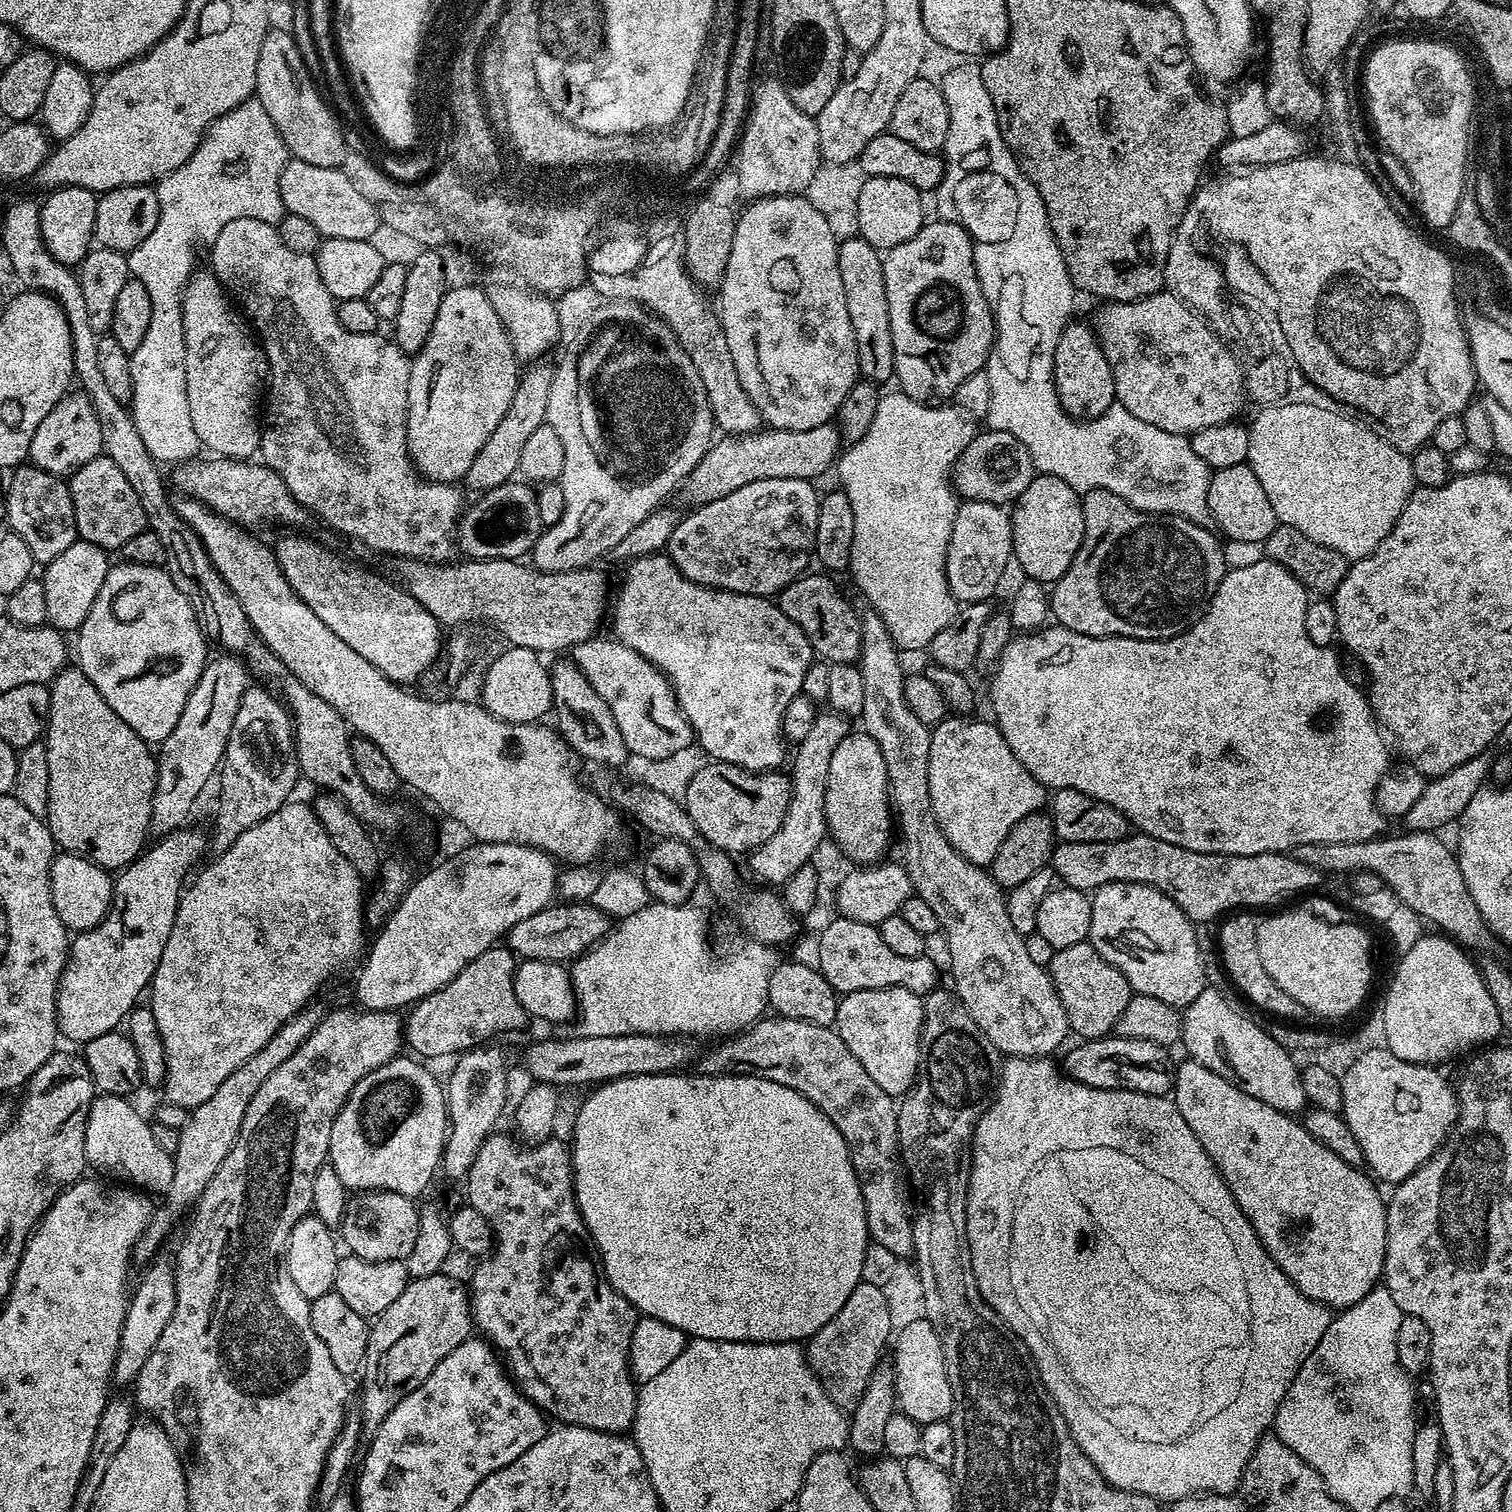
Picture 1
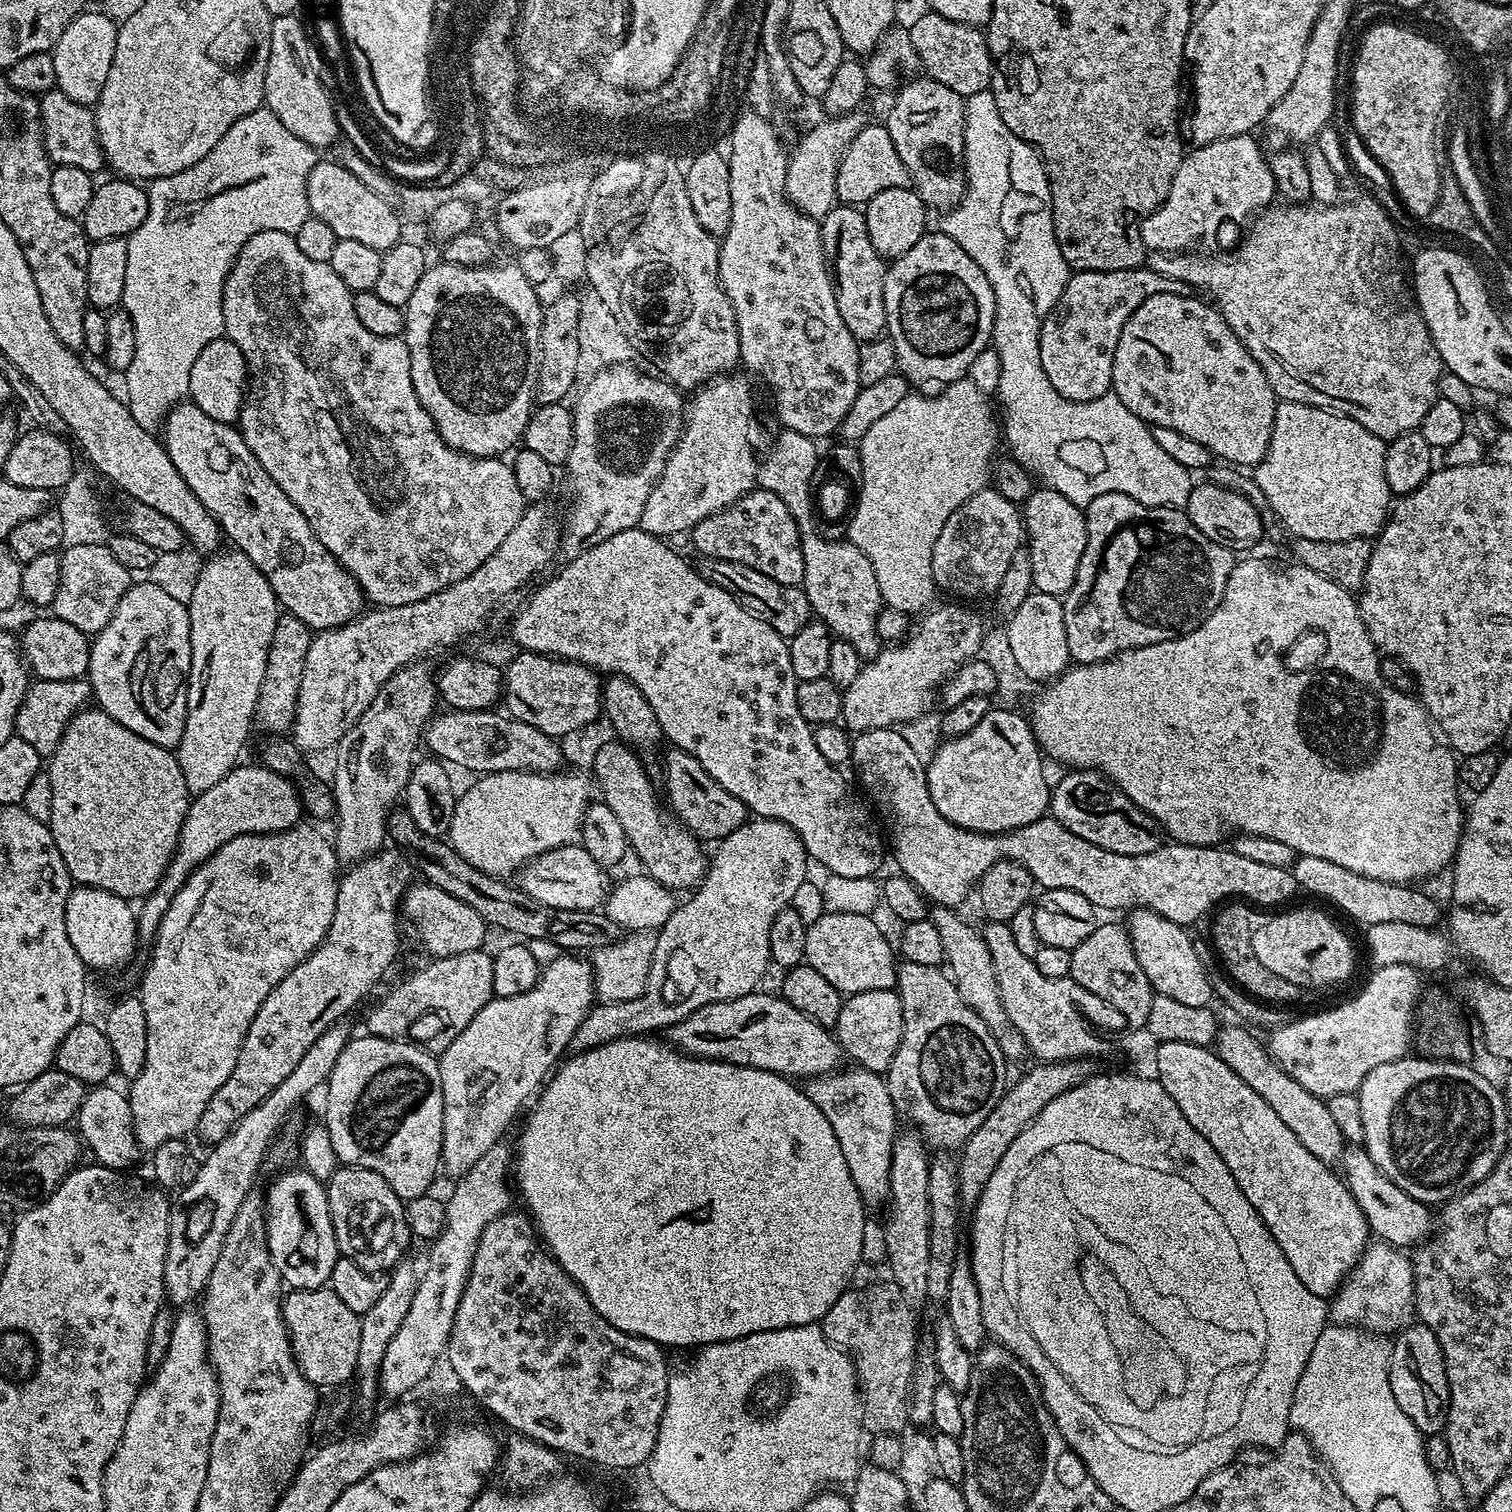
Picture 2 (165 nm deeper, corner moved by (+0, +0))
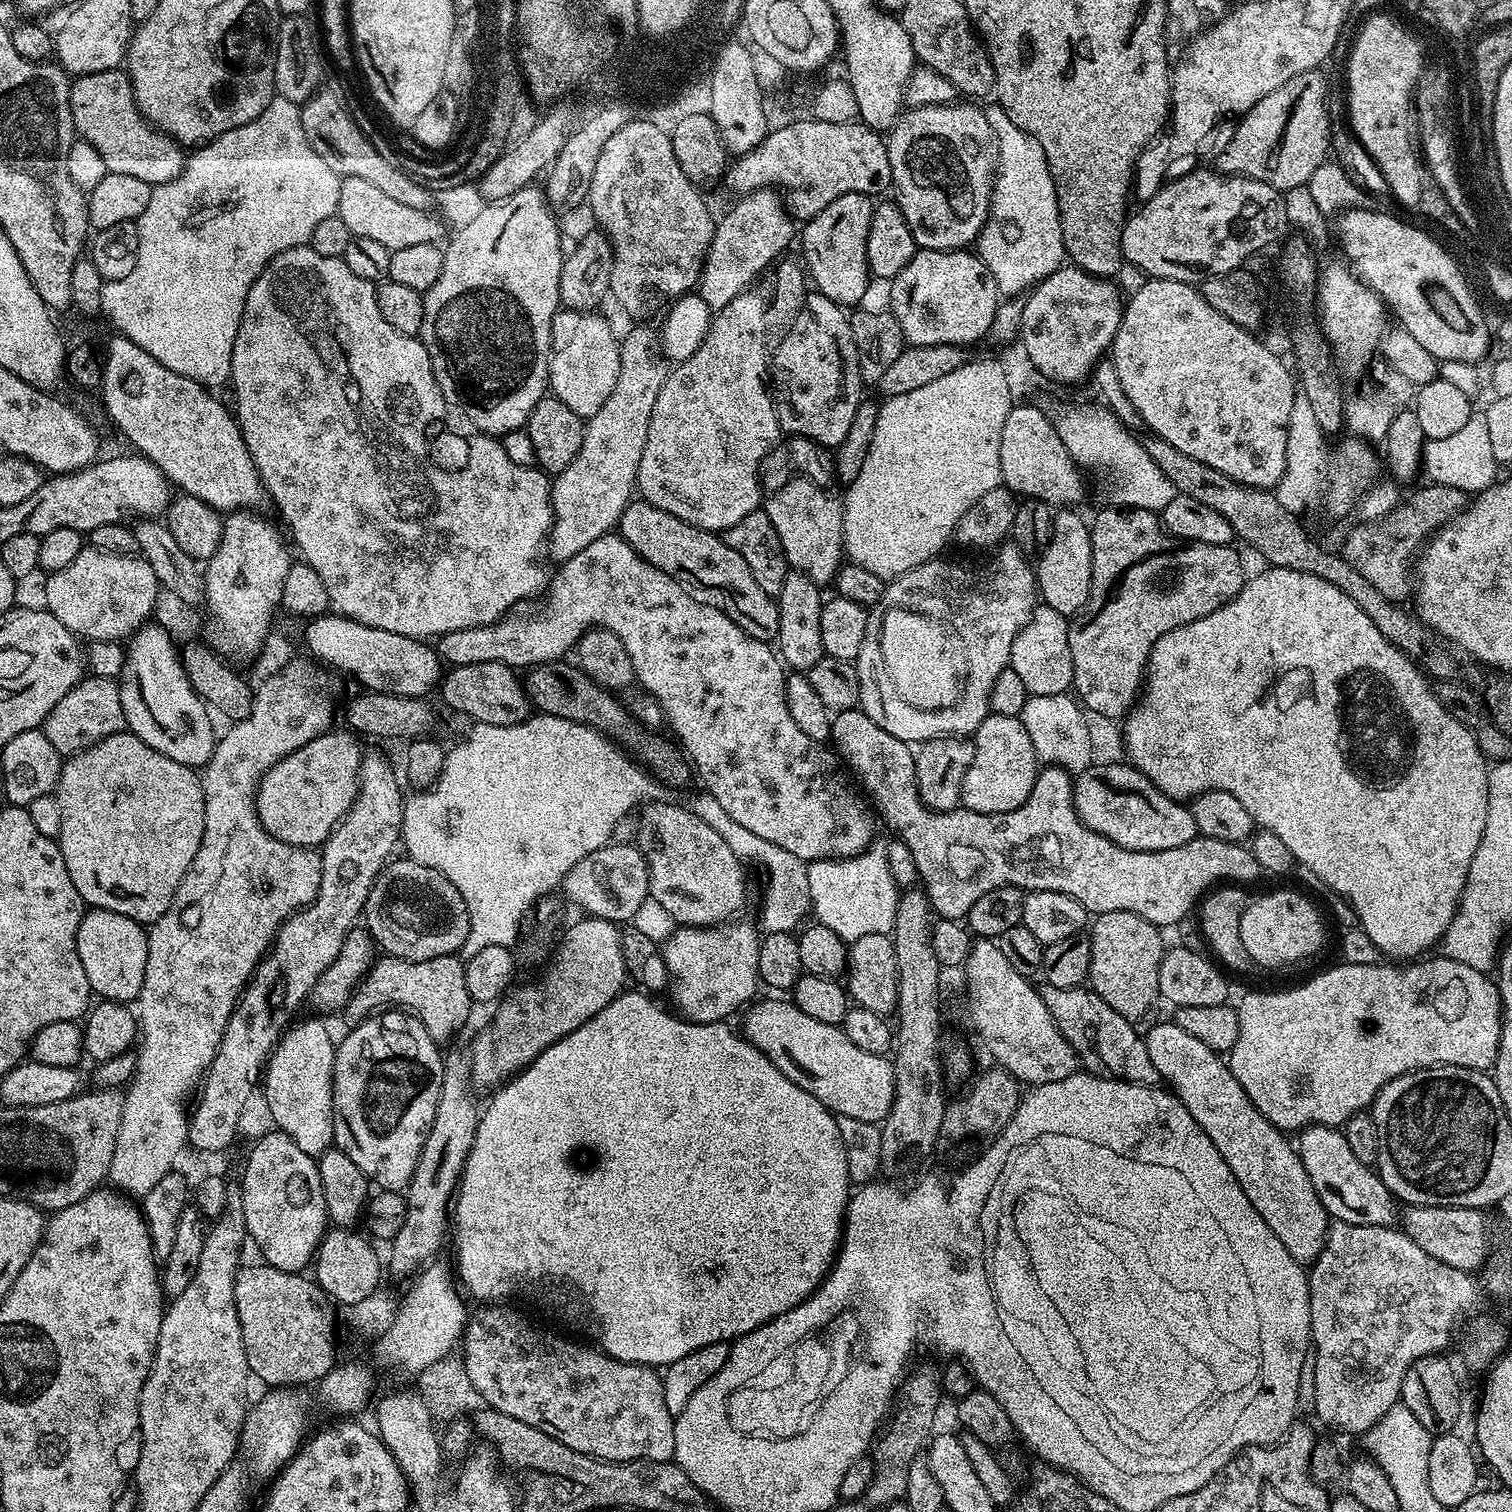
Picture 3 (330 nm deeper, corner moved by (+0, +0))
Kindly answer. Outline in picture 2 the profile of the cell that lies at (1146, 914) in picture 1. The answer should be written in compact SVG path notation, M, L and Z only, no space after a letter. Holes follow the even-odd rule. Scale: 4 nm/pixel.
M1133 908L1127 913L1126 927L1132 940L1134 952L1138 954L1138 963L1146 970L1146 978L1152 984L1153 993L1175 998L1185 1006L1209 1007L1214 997L1208 981L1208 968L1200 961L1192 940L1188 937L1189 929L1182 924L1170 922L1149 908Z

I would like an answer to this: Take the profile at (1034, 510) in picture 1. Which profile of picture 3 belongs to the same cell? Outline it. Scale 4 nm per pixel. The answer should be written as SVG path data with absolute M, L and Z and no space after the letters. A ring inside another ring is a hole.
M1060 510L1052 517L1052 537L1050 542L1039 553L1035 561L1036 569L1036 586L1038 589L1039 599L1043 607L1050 610L1058 610L1058 614L1075 618L1086 606L1090 586L1092 585L1092 534L1090 531L1089 521L1083 520L1076 510Z

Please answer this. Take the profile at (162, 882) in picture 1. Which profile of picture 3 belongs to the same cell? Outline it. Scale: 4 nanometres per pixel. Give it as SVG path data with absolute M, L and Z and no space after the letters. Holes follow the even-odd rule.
M329 730L282 758L256 787L256 813L274 838L299 848L319 849L356 801L360 785L361 741L351 731Z

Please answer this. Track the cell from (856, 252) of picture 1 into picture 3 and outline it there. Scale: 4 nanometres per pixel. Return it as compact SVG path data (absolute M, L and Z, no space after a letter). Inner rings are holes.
M855 192L854 194L842 194L842 198L834 198L826 210L822 210L814 219L807 221L803 225L804 233L799 233L798 244L804 247L804 260L807 275L816 283L815 291L821 296L830 298L841 306L856 304L868 292L868 280L870 273L868 270L868 255L866 254L866 242L868 241L868 231L872 221L872 210L874 207L873 197L863 196Z

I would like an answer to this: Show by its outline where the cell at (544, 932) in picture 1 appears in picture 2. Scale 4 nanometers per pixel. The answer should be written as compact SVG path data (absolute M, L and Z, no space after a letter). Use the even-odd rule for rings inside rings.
M427 882L419 883L413 883L400 902L398 928L403 939L413 940L422 951L429 952L429 957L432 958L483 949L484 935L490 932L490 928L478 914L478 910L446 894L446 890L438 890L438 886Z

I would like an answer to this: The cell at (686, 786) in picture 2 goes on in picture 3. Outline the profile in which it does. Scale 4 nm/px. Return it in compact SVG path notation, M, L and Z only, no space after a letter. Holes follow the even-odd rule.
M554 660L551 664L537 664L535 668L527 669L522 683L525 694L532 701L533 709L545 716L566 718L570 722L585 724L594 730L603 732L617 741L623 742L633 753L641 752L649 760L647 763L665 781L668 779L673 780L676 784L686 783L688 772L690 776L690 768L682 755L681 749L675 743L672 745L666 737L656 736L660 734L645 728L643 724L633 720L632 713L628 711L621 701L619 704L612 697L615 695L609 689L596 684L575 663L568 663L564 660Z

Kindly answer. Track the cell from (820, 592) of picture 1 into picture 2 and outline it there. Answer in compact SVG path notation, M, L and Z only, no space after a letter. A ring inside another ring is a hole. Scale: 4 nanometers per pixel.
M707 558L699 562L701 564L698 564L698 571L702 574L702 578L714 582L714 586L722 586L722 590L731 592L743 608L762 618L762 622L774 626L774 630L778 630L780 636L791 638L813 619L814 613L803 587L795 584L779 584L774 582L774 578L766 578L766 574L758 574L758 570L750 570L750 566L734 562Z

